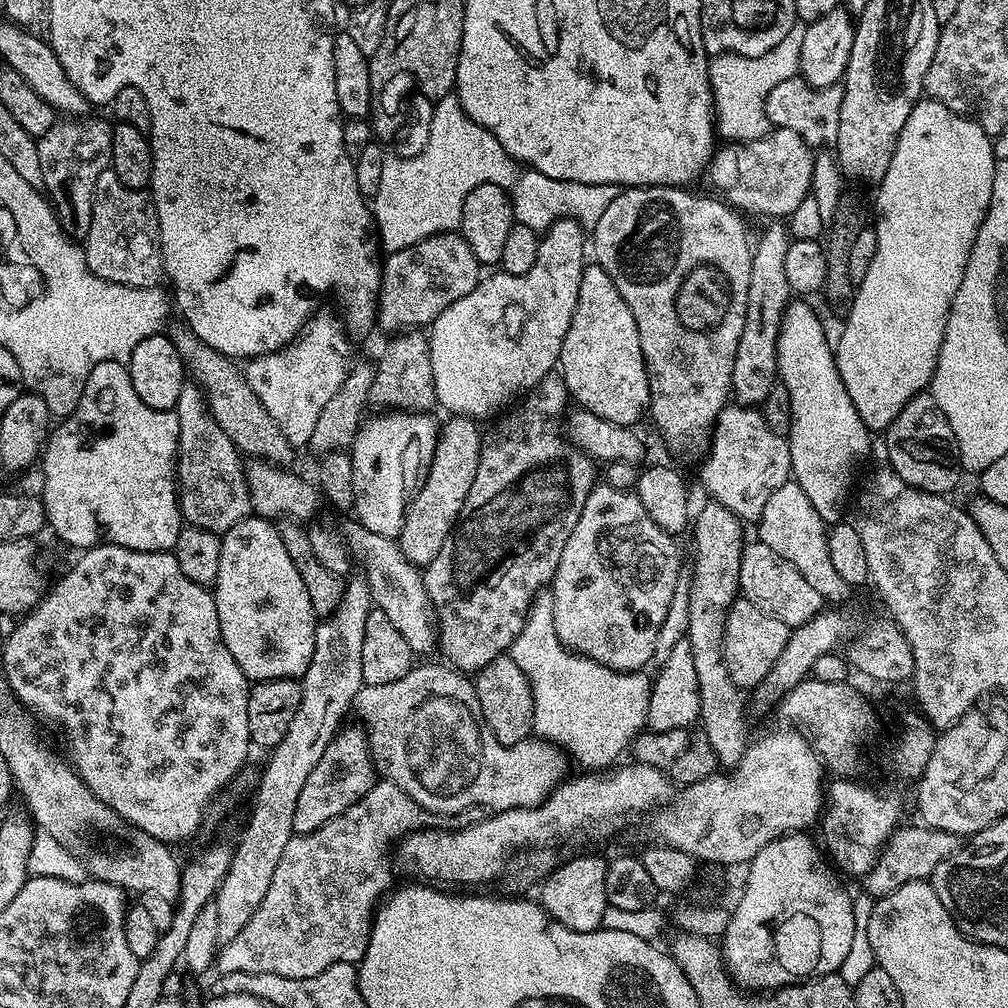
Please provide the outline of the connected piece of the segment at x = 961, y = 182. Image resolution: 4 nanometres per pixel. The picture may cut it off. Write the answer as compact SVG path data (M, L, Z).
M921 98L916 101L914 110L910 110L910 118L906 118L906 126L902 126L902 134L898 138L898 146L894 150L894 158L890 162L890 170L881 178L876 192L876 212L880 217L874 221L878 250L874 250L874 262L870 262L870 270L866 270L866 278L858 282L854 295L847 309L848 321L840 332L840 341L835 341L834 355L838 374L842 374L842 382L846 386L846 394L850 394L850 402L854 402L854 410L858 410L858 418L869 430L887 430L890 422L902 414L906 402L918 393L925 391L931 385L936 363L940 361L940 351L944 337L948 335L948 315L950 306L956 302L958 286L962 286L966 274L966 262L972 256L974 238L978 238L978 230L986 218L986 210L992 197L992 183L998 163L992 149L993 137L988 136L974 121L966 116L959 116L954 110L942 106L931 98Z

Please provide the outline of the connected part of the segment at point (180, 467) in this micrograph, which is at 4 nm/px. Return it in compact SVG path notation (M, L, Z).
M185 383L175 406L180 445L176 451L176 475L180 514L185 525L205 528L217 534L230 530L252 512L246 464L239 448L222 434L222 426L208 413L208 403L198 385Z

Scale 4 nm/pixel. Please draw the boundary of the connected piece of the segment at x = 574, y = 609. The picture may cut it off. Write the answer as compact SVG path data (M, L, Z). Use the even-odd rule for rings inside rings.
M603 482L590 490L578 526L574 526L574 534L562 546L562 558L550 585L554 630L568 651L619 672L638 672L653 663L658 630L662 628L666 610L670 610L674 586L682 575L680 552L672 540L675 539L646 514L635 491Z

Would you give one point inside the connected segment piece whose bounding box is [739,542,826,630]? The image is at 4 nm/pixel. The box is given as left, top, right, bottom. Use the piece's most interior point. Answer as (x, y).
(770, 582)

